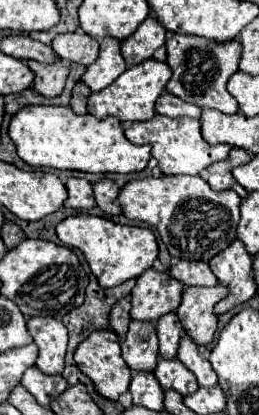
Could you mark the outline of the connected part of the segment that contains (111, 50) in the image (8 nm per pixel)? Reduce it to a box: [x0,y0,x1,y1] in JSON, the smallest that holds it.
[81,37,125,91]

